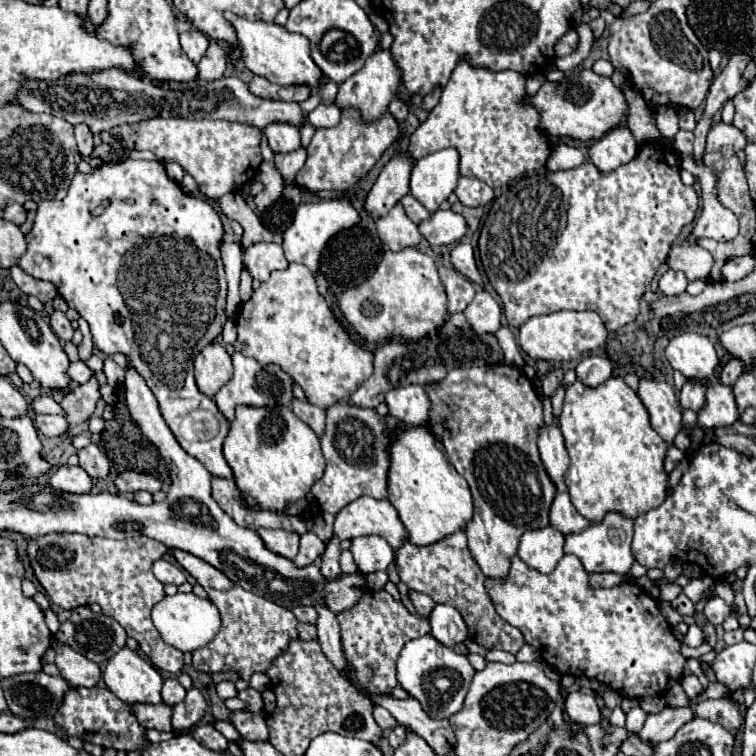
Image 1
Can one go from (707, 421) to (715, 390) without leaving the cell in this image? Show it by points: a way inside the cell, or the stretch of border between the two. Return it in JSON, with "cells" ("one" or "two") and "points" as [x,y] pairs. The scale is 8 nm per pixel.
{"cells":"one","points":[[714,406]]}

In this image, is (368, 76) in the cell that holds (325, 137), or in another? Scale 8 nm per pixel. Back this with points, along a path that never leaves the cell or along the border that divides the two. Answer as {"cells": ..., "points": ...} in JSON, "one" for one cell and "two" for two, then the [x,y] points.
{"cells":"two","points":[[341,111],[355,108],[360,113],[362,122],[366,124],[379,120],[388,111]]}

